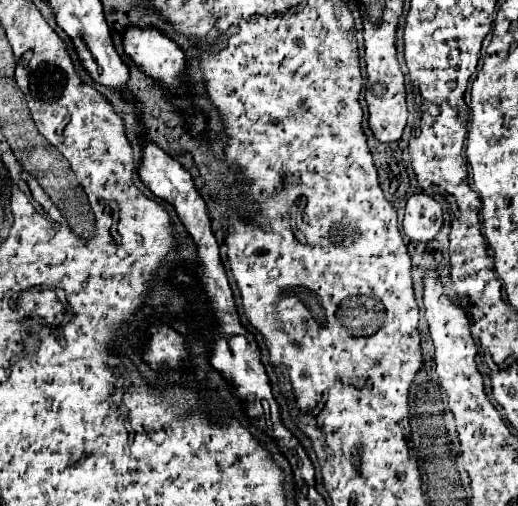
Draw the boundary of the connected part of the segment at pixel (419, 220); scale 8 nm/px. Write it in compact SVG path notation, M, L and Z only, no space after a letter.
M414 194L406 202L404 232L416 242L432 240L442 228L442 208L440 204L424 194Z

